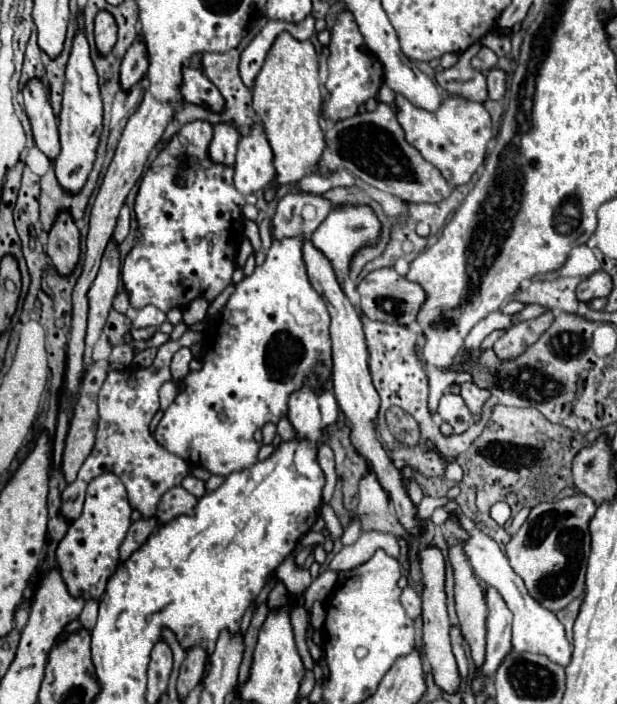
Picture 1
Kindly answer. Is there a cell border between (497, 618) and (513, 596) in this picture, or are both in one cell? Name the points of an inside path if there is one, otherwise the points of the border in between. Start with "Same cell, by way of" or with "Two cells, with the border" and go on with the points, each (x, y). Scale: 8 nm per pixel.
Two cells, with the border (487, 586), (496, 588), (508, 609), (513, 613), (513, 650)

